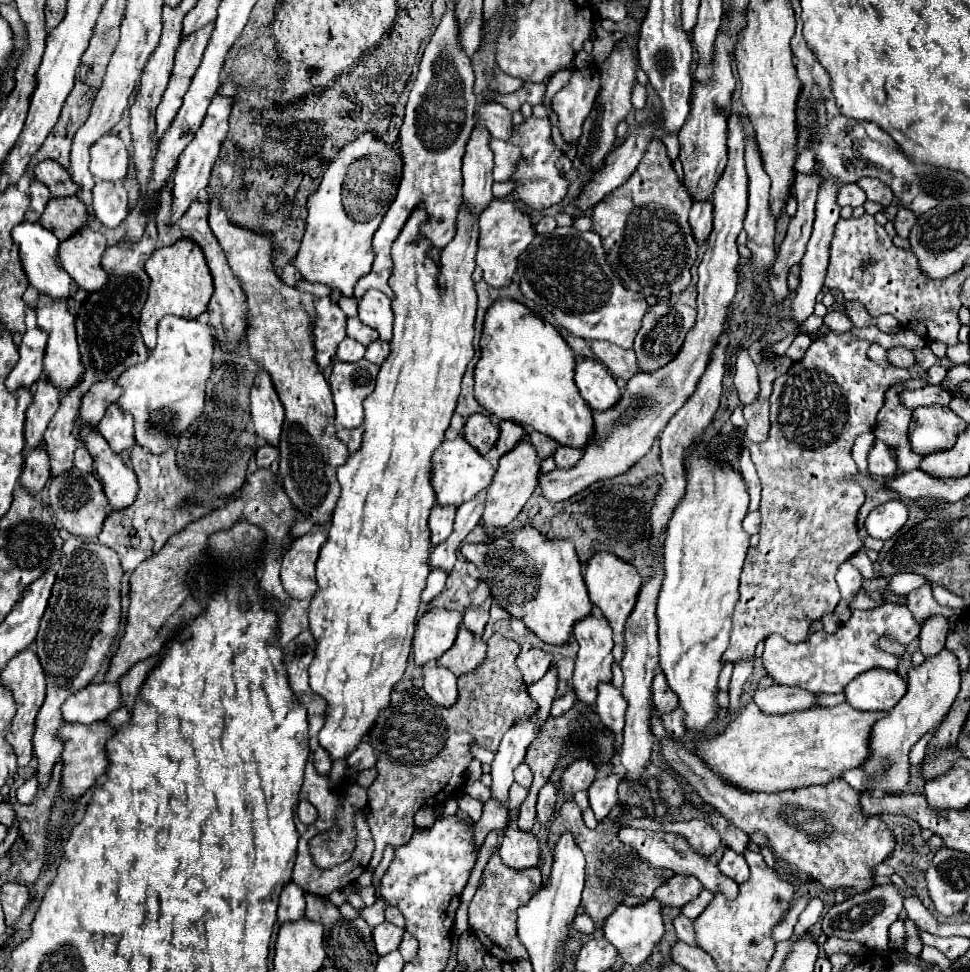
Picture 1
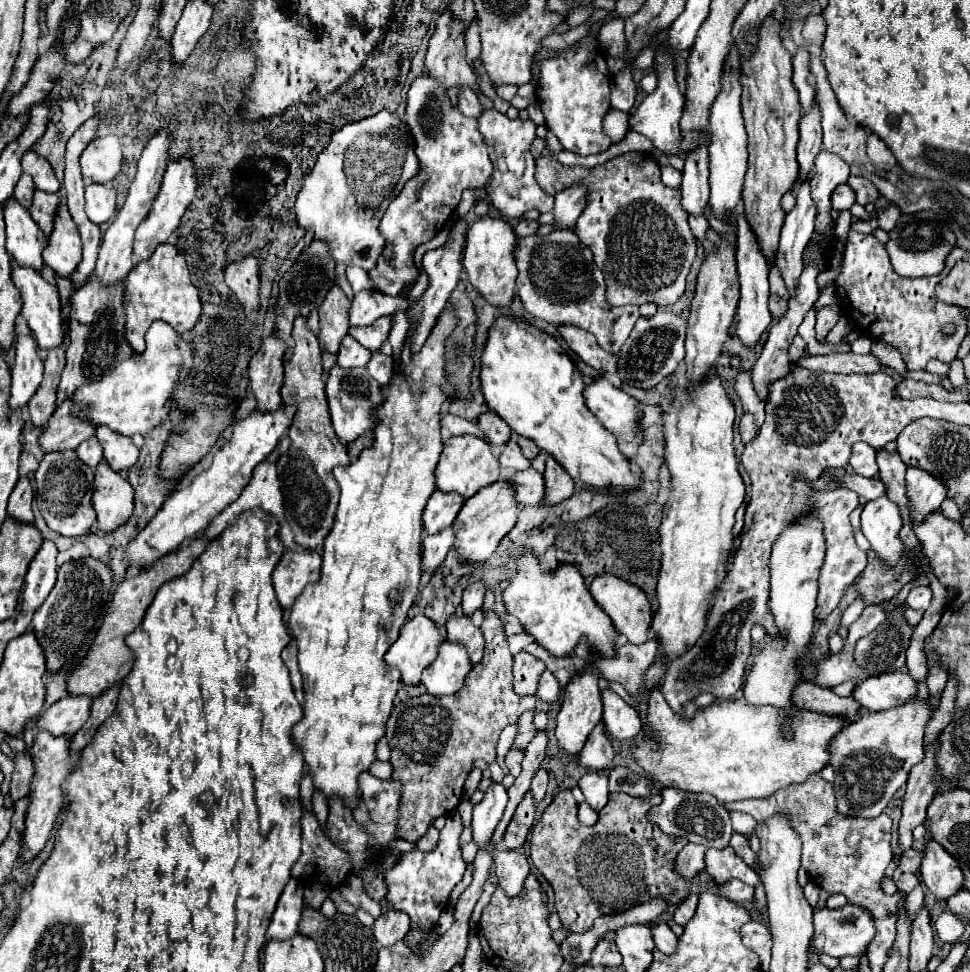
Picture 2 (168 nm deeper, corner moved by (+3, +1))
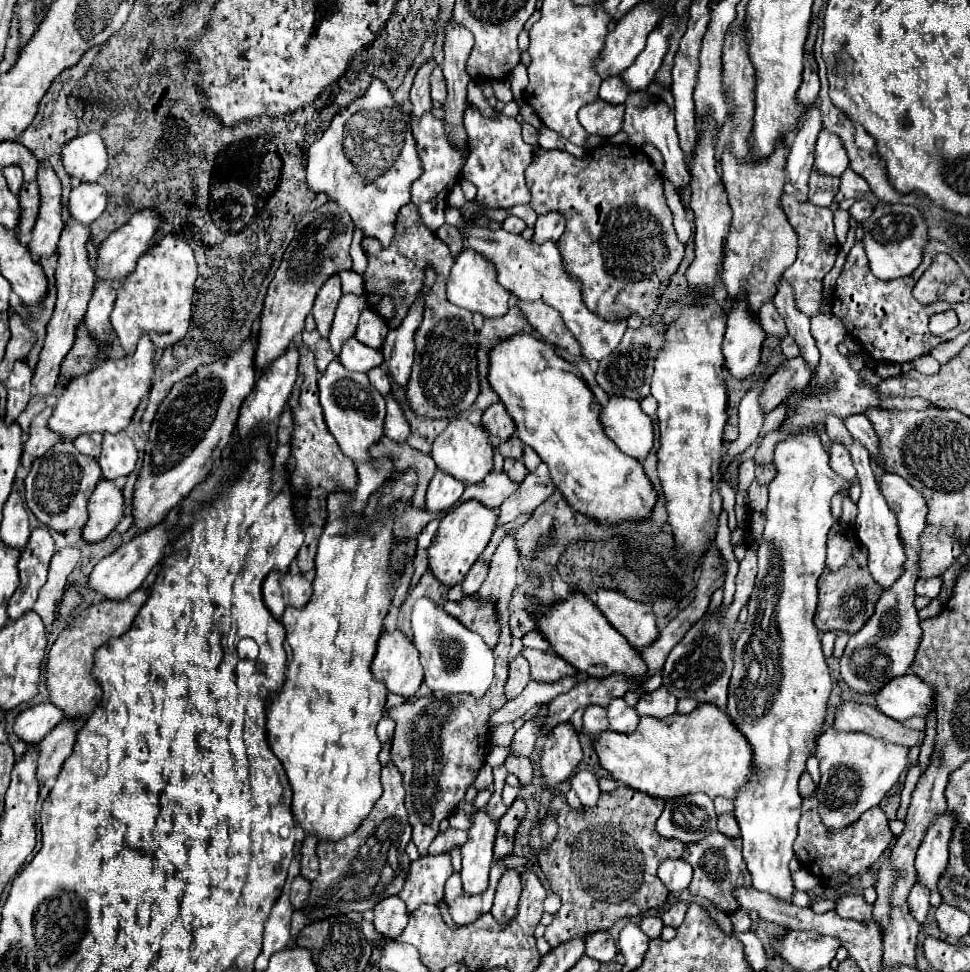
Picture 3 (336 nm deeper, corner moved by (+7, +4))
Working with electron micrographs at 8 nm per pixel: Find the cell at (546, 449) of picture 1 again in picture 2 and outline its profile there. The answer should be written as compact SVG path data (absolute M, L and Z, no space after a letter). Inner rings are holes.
M517 437L517 445L521 447L521 451L523 451L523 455L525 455L527 459L533 459L533 457L539 453L539 447L535 447L535 443L531 443L531 441L525 439L525 437Z

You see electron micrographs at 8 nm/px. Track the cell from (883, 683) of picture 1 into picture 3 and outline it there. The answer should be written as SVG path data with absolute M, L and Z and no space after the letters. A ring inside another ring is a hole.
M907 674L889 680L875 694L875 702L885 716L901 722L911 716L925 716L933 708L933 692L919 676Z

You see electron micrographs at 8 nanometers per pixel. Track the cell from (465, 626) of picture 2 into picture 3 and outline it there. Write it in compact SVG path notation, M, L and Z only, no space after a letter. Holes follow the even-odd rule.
M477 596L463 598L459 602L445 602L443 610L455 616L467 630L477 632L489 648L495 648L499 626L493 604L477 600Z

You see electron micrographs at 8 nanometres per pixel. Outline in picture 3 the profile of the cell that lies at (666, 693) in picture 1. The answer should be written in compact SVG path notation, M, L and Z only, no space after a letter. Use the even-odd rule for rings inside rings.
M699 704L687 716L671 714L661 720L653 716L641 716L639 728L633 734L603 732L599 738L595 738L595 750L601 766L615 780L663 800L679 798L695 792L705 792L711 798L723 796L723 798L735 800L735 792L739 792L739 788L747 784L747 780L751 780L751 776L755 774L751 746L747 744L747 740L743 740L743 734L739 732L739 728L731 724L731 718L727 718L727 712L721 708L715 708L713 704Z

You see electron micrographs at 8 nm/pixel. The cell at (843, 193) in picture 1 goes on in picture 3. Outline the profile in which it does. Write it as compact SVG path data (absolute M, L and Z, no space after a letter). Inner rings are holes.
M811 172L809 180L809 200L817 206L831 206L835 202L835 194L839 192L839 178L827 174Z

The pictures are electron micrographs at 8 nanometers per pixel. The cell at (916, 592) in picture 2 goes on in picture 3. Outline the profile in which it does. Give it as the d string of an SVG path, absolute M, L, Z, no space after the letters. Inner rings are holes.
M919 578L915 590L917 590L917 596L935 598L941 590L941 580L939 578Z

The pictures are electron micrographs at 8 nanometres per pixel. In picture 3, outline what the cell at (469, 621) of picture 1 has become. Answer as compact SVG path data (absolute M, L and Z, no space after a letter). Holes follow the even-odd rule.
M479 558L479 560L471 566L471 570L467 572L465 580L461 582L461 586L463 586L463 596L473 596L473 594L477 594L477 590L481 588L485 576L487 576L487 566L485 566L483 560Z

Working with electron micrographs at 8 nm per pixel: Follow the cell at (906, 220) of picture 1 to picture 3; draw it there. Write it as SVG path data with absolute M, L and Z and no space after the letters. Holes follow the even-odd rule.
M857 200L857 202L851 206L851 210L849 210L849 214L851 214L857 222L867 220L867 216L871 216L871 212L873 212L873 204L871 204L869 200Z

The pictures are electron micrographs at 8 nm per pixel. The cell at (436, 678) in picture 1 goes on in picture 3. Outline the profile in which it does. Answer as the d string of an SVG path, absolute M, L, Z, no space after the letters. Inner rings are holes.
M425 598L417 600L413 606L411 628L413 642L425 668L425 684L429 686L429 690L473 696L483 696L487 692L493 680L493 650L485 646L483 638L467 630L459 620Z

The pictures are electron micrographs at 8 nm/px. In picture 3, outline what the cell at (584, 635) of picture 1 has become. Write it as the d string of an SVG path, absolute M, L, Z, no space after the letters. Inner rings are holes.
M561 722L553 728L551 736L545 738L543 754L541 754L541 772L543 772L543 784L555 786L559 782L565 782L575 766L581 762L581 746L577 730L571 722Z

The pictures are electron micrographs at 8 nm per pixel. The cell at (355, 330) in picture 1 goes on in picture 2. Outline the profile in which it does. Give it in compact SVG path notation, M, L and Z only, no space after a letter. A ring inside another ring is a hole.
M385 315L385 317L377 319L377 323L373 323L373 325L367 325L367 327L351 327L349 329L349 335L353 339L357 339L369 351L379 351L379 347L389 337L391 323L393 323L393 315Z

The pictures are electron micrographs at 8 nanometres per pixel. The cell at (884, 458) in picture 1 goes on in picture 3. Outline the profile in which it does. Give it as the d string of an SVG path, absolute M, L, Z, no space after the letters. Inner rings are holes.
M831 444L831 468L835 472L839 472L841 476L845 476L851 482L857 482L857 470L853 466L851 454L847 452L847 448L843 444Z

